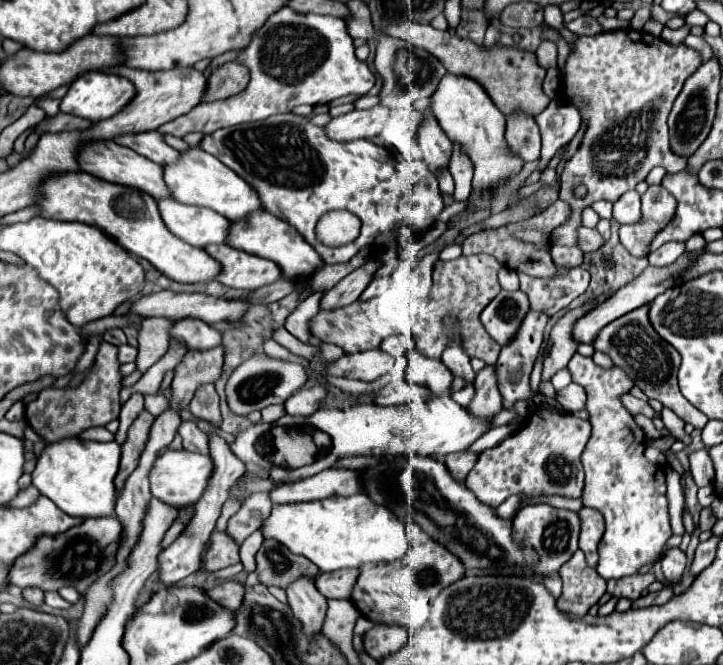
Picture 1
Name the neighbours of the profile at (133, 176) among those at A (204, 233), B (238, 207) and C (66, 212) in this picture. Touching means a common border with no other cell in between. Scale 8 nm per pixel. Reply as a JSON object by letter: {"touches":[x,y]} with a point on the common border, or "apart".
{"A":{"touches":[164,199]},"B":{"touches":[167,184]},"C":{"touches":[120,184]}}

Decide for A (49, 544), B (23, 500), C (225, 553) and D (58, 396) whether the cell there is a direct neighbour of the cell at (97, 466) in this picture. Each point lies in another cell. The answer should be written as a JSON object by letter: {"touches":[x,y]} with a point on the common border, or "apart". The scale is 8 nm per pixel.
{"A":{"touches":[98,516]},"B":{"touches":[36,488]},"C":"apart","D":{"touches":[63,438]}}

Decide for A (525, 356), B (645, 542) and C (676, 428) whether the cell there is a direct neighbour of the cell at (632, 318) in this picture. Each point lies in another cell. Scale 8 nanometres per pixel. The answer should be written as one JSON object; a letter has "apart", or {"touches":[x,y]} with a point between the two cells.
{"A":"apart","B":{"touches":[625,373]},"C":{"touches":[675,414]}}

